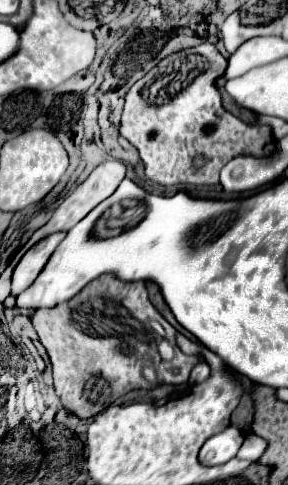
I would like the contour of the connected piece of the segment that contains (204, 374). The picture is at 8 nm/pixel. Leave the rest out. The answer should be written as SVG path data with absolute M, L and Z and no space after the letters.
M202 360L192 369L188 382L191 385L200 384L210 376L210 373L210 366Z

